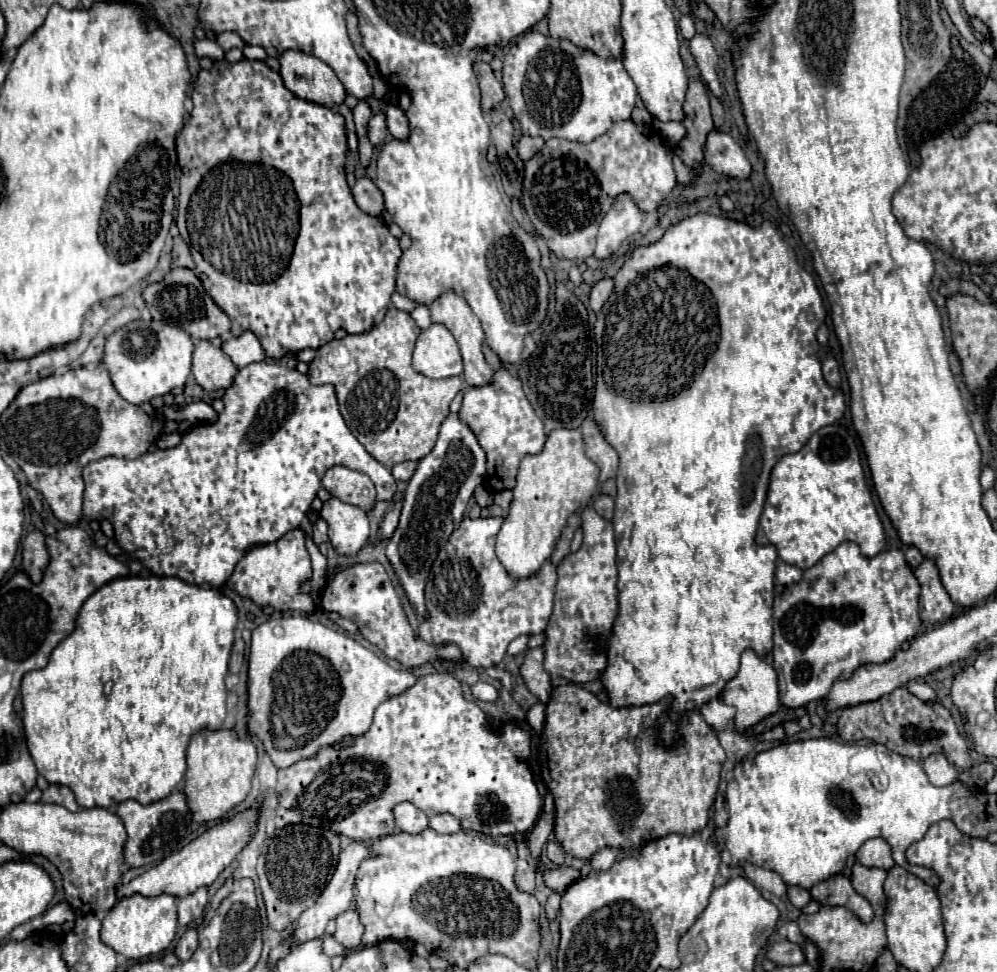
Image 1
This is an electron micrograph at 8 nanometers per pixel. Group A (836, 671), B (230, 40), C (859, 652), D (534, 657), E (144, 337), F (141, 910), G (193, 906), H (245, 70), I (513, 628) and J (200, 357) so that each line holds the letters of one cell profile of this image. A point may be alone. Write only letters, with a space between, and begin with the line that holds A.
A C
B
D
E
F
G
H
I
J

